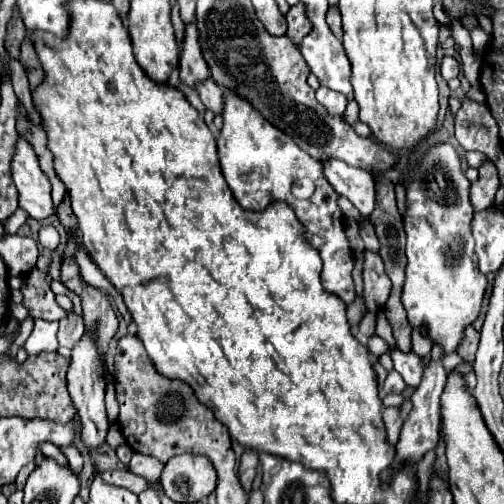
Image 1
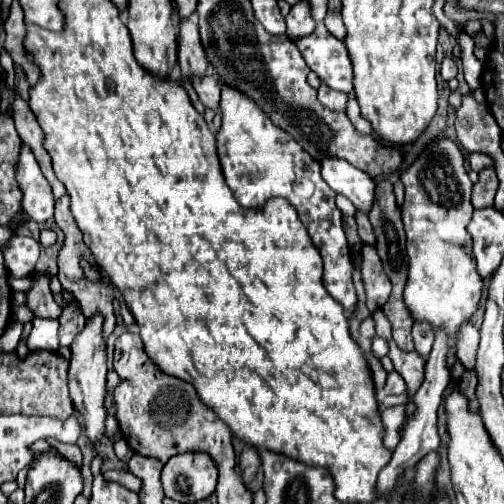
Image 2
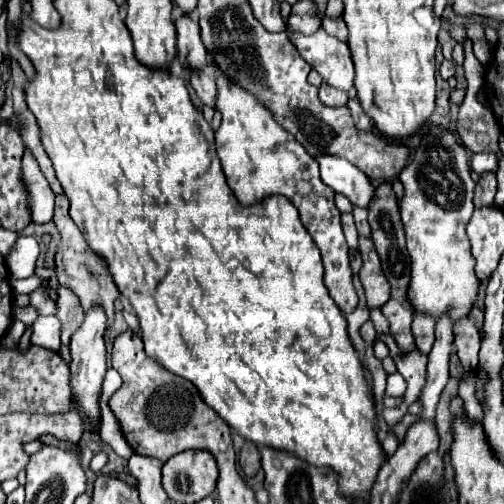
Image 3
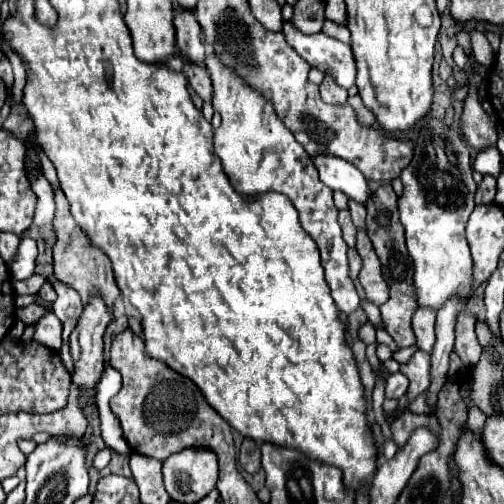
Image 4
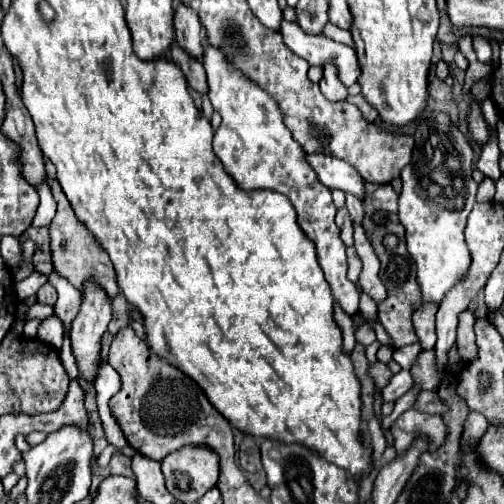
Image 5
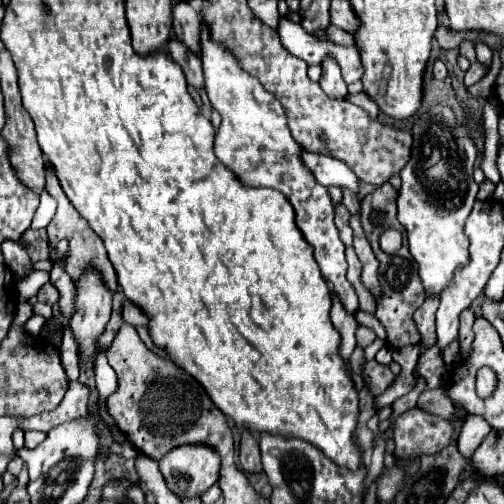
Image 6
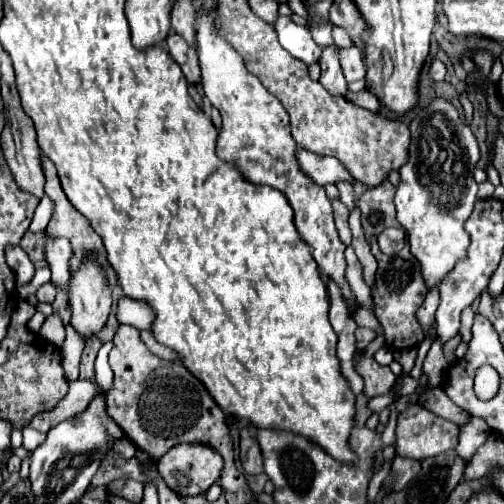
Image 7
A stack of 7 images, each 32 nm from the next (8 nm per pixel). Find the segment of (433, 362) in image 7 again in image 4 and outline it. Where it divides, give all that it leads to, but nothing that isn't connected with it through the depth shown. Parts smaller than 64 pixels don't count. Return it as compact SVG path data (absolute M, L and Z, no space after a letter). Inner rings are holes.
M418 350L408 364L404 364L400 368L400 372L404 372L410 378L410 388L408 388L408 398L414 400L420 392L424 392L424 388L428 388L430 384L430 354Z

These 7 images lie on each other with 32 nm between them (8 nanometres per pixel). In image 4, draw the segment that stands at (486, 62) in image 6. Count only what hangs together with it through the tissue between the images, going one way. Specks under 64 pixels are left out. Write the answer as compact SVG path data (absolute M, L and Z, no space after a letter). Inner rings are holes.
M474 30L474 32L470 32L470 38L472 38L472 50L474 50L476 60L484 66L490 66L494 58L492 58L492 48L490 48L486 36L482 32Z

